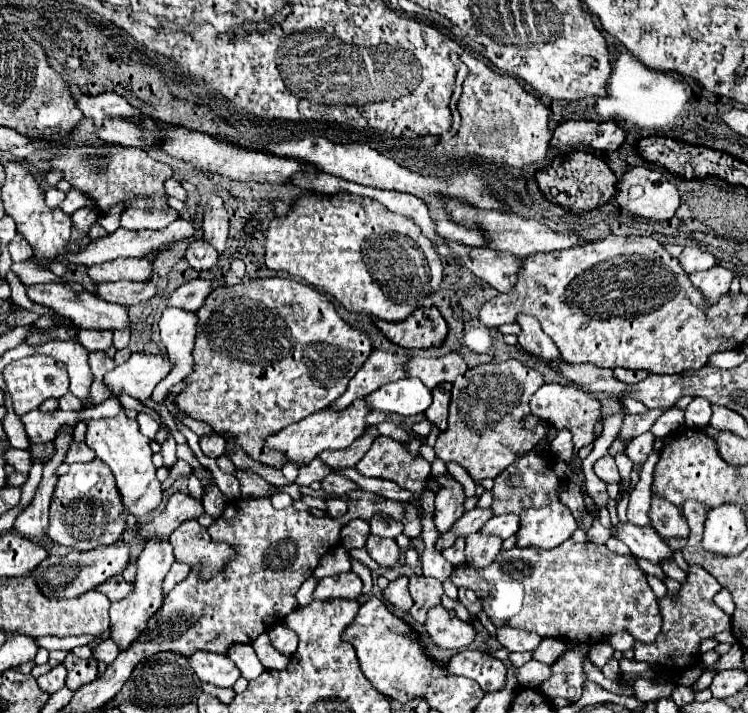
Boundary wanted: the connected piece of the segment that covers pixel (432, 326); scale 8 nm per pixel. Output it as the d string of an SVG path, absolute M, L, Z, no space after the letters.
M419 308L417 312L409 314L401 322L385 322L385 320L373 320L381 332L395 344L403 348L431 348L441 344L445 340L447 324L441 320L441 314L437 308Z

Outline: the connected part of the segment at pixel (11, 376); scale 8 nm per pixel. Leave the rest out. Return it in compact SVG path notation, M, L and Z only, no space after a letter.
M27 356L27 358L15 360L5 367L3 379L13 398L13 410L17 416L37 410L49 398L59 400L69 392L69 378L65 376L65 370L61 370L51 356Z

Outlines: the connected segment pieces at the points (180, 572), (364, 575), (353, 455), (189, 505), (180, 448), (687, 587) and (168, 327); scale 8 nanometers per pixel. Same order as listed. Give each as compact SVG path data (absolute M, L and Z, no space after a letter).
M175 562L171 566L171 570L167 572L165 580L163 580L163 592L167 594L175 584L179 584L181 580L185 580L185 576L189 574L189 566L187 564L181 564L181 562Z
M349 557L352 571L355 572L363 582L363 589L361 594L367 594L372 590L373 581L371 571L361 562Z
M369 426L367 432L363 436L359 436L349 448L345 448L345 450L333 450L333 452L321 452L319 460L323 460L331 470L353 468L365 456L365 452L371 448L375 438L379 438L379 436L381 434L377 430L377 426Z
M173 494L165 506L165 510L151 522L147 524L139 536L143 536L145 540L149 540L151 536L161 536L161 538L169 538L171 532L183 524L185 520L197 520L201 514L205 514L201 500L187 496L187 494Z
M187 444L177 445L176 455L178 459L185 460L194 470L200 466L198 459Z
M689 566L687 578L681 584L681 590L677 594L667 594L657 600L659 612L663 618L661 632L651 644L643 644L635 640L633 652L637 662L647 662L649 666L659 666L659 668L677 668L685 670L695 666L699 660L679 660L679 658L699 658L699 642L705 638L713 638L719 632L731 630L731 618L713 602L713 596L721 590L719 582L709 576L701 566Z
M165 308L159 320L159 330L161 330L161 342L165 344L167 354L175 366L173 374L162 380L151 396L156 403L164 405L165 396L166 398L169 396L171 386L181 382L189 372L193 372L191 350L197 334L197 314L183 308Z

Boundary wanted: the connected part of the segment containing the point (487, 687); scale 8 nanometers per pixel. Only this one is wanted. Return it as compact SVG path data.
M463 650L455 654L445 668L457 676L473 678L485 692L497 692L505 682L503 662L479 650Z

